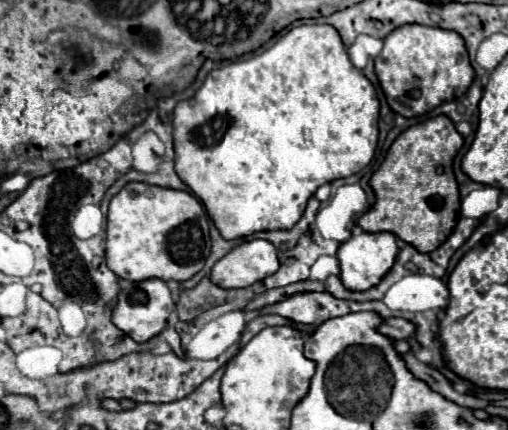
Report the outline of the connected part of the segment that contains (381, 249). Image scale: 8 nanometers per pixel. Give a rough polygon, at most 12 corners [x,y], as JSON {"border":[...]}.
{"border":[[362,231],[340,243],[340,279],[366,291],[394,265],[396,237]]}

